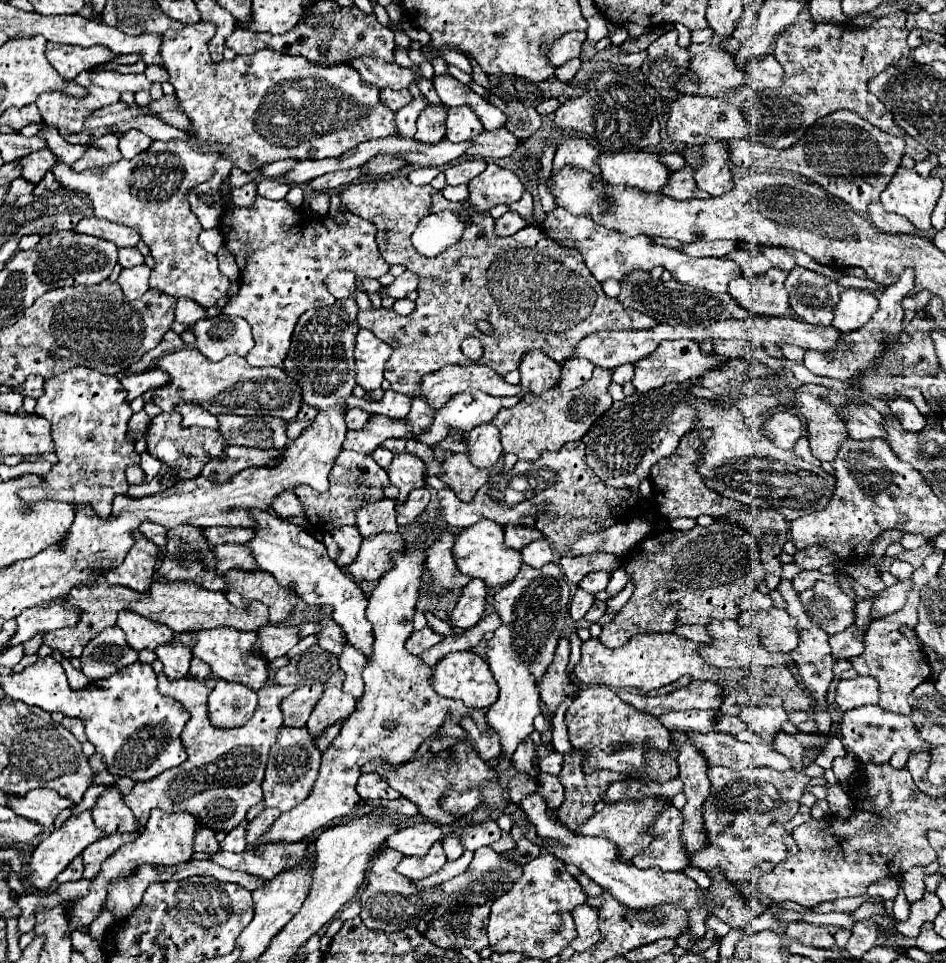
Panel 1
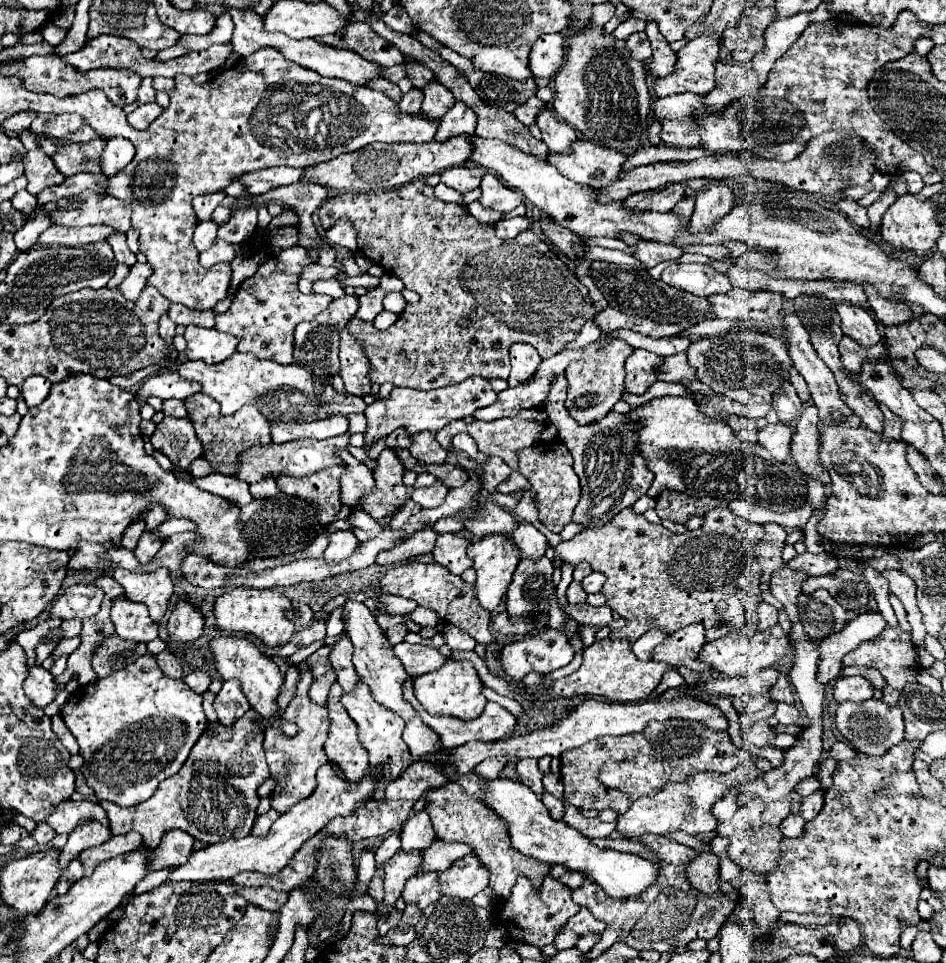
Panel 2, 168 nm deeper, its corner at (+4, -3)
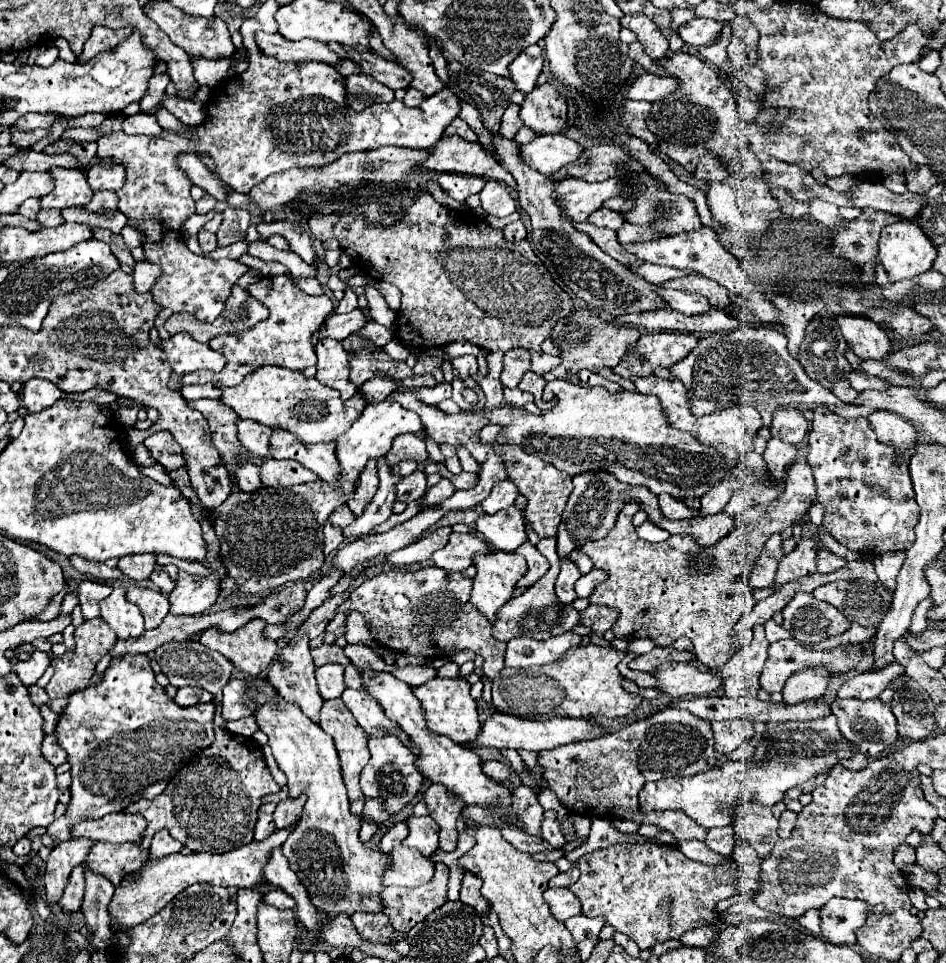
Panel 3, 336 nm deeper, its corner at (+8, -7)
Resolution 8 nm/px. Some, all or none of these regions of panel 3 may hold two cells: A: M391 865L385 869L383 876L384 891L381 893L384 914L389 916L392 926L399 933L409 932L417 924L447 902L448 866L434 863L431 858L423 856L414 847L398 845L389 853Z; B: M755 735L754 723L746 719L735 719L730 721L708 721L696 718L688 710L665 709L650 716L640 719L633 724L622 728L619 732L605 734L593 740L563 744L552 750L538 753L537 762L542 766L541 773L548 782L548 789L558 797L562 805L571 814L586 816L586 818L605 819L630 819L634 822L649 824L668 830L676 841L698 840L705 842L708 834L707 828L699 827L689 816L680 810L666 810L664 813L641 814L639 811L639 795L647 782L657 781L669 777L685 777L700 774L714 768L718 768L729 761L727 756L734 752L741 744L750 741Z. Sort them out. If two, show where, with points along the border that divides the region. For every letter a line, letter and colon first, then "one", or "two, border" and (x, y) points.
A: two, border (435, 864), (433, 875), (427, 882), (411, 887), (399, 885), (387, 885), (385, 887)
B: two, border (711, 723), (713, 747), (717, 751), (727, 754)

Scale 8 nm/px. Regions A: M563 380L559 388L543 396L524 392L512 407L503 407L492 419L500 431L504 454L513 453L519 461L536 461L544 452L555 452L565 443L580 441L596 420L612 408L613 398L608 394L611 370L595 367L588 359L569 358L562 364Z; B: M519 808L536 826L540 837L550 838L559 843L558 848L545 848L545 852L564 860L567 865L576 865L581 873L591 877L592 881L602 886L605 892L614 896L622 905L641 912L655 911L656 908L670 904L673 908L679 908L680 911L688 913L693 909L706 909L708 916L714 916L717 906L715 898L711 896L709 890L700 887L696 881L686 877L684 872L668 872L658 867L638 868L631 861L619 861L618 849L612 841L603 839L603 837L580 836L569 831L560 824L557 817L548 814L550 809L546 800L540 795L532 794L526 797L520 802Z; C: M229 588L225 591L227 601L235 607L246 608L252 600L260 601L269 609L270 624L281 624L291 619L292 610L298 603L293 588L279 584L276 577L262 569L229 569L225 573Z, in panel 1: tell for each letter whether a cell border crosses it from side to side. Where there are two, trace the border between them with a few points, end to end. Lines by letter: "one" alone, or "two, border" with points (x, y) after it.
A: two, border (595, 367), (591, 372), (590, 378), (581, 385), (569, 390), (558, 388)
B: one
C: one

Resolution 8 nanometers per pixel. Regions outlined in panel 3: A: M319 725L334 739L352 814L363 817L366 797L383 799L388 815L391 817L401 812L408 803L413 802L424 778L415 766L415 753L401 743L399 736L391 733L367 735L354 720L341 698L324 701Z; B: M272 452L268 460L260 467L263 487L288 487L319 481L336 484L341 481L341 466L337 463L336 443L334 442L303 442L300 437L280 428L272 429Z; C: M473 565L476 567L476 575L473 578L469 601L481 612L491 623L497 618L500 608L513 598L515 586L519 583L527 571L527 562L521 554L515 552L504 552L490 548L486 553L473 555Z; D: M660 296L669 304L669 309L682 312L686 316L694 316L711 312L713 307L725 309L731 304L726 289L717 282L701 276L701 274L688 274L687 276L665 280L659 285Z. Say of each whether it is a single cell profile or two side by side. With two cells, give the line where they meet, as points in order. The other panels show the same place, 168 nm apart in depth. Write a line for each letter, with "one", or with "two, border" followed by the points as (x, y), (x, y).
A: two, border (367, 735), (366, 744), (370, 756), (358, 777), (361, 791), (366, 796)
B: two, border (270, 457), (295, 459), (311, 469), (321, 480)
C: one
D: two, border (661, 286), (699, 293), (713, 306)

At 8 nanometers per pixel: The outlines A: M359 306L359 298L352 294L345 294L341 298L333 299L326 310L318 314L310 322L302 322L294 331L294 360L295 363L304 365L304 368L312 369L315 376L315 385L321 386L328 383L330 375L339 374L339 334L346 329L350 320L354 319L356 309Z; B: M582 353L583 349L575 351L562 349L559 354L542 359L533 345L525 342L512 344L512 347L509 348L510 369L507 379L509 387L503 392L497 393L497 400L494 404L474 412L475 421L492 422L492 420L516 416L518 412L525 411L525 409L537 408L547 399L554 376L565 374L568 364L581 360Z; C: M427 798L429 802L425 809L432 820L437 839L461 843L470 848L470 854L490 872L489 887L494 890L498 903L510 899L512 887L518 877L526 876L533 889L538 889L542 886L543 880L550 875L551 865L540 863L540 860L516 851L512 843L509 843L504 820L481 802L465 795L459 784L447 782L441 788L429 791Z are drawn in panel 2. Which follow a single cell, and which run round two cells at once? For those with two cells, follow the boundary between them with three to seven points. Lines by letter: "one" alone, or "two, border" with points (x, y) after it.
A: one
B: two, border (543, 359), (528, 379), (509, 387)
C: one

